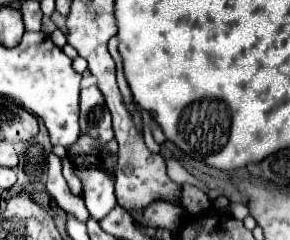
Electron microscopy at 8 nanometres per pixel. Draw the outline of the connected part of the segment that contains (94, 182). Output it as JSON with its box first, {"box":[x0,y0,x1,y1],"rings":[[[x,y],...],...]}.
{"box":[75,168,117,220],"rings":[[[75,168],[75,174],[83,182],[83,200],[87,210],[95,220],[103,220],[117,206],[113,194],[113,176],[97,168]]]}

